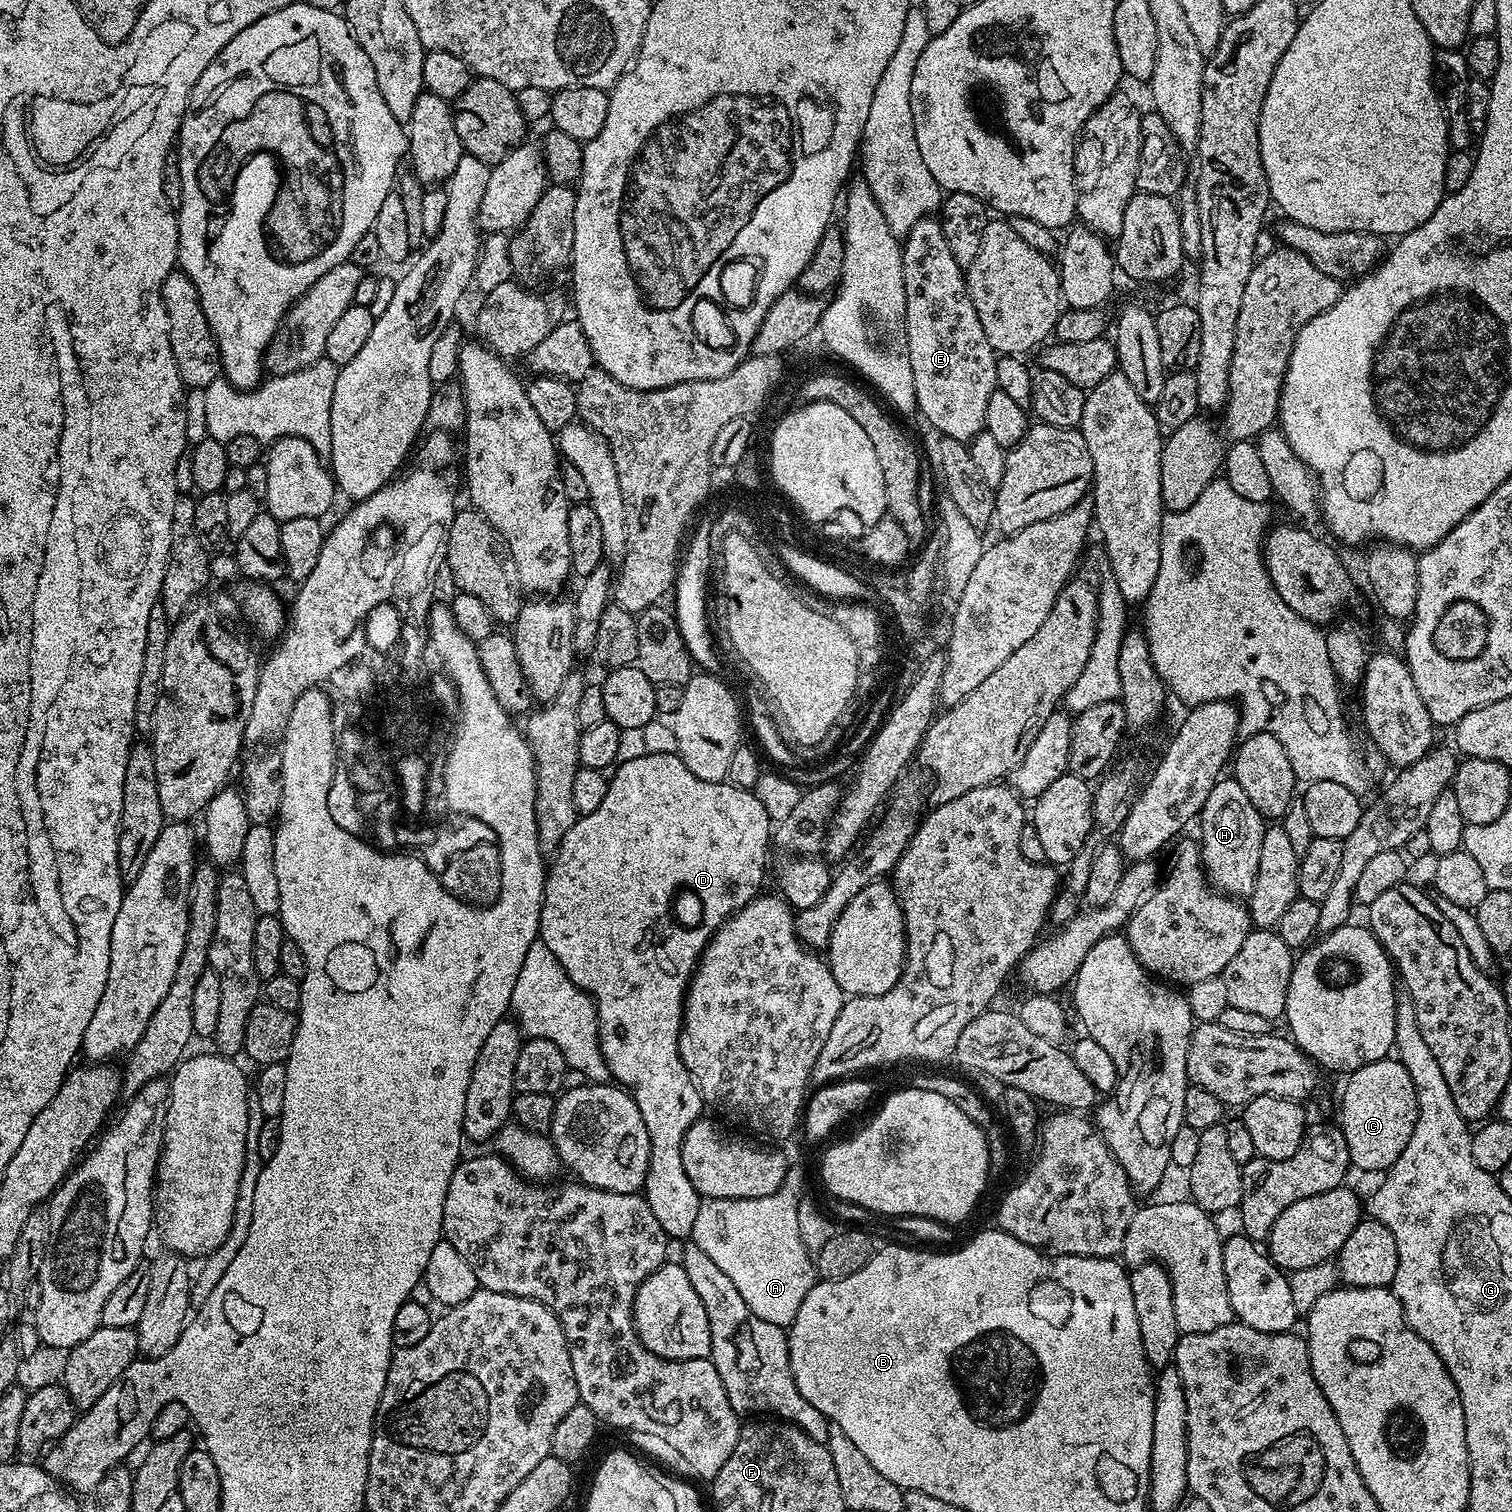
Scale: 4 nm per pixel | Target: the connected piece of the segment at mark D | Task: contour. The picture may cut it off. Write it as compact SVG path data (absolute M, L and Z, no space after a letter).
M646 752L642 757L622 761L615 765L608 782L606 798L602 798L602 806L598 806L598 810L590 814L580 816L574 822L574 826L566 830L566 838L562 838L558 850L551 857L546 868L538 938L546 946L550 946L550 954L558 958L570 982L574 982L574 986L588 993L596 1003L600 1049L602 1058L606 1058L608 1075L617 1085L623 1086L631 1093L634 1102L637 1103L639 1113L642 1114L642 1121L646 1124L646 1132L649 1134L649 1168L645 1174L642 1195L647 1200L650 1210L654 1210L654 1218L658 1218L658 1226L662 1226L662 1230L673 1241L687 1241L691 1237L702 1203L700 1192L687 1177L683 1165L684 1135L693 1123L701 1119L703 1112L700 1111L705 1111L706 1108L696 1088L696 1083L692 1081L692 1075L686 1070L678 1050L680 1027L684 1021L684 993L688 981L691 980L696 970L700 955L704 953L704 947L708 945L712 935L724 925L725 920L733 912L737 912L739 908L745 908L751 900L756 899L761 891L760 883L764 880L764 867L768 864L768 844L770 848L773 836L773 821L768 819L763 803L759 801L755 791L739 788L727 782L706 782L702 778L694 778L694 774L686 770L686 766L676 753Z

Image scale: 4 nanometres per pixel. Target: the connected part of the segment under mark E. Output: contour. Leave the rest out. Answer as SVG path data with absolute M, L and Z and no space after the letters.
M931 216L916 222L904 238L902 247L903 286L906 288L906 355L914 376L917 409L938 430L937 433L969 443L983 431L987 403L990 402L990 395L997 391L998 354L990 346L990 340L974 310L965 271L955 261L945 235L942 234L939 219Z

